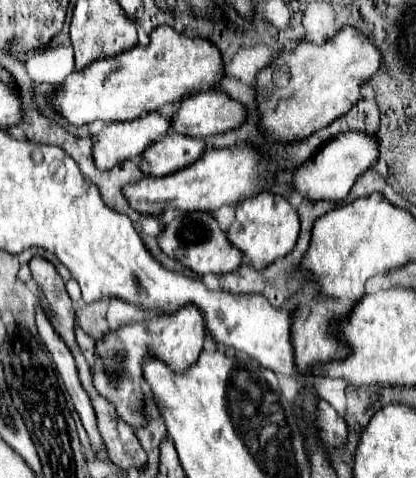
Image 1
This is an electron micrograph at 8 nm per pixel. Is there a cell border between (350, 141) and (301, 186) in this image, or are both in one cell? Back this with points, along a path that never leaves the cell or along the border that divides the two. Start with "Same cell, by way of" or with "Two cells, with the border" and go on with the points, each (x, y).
Same cell, by way of (307, 177)

